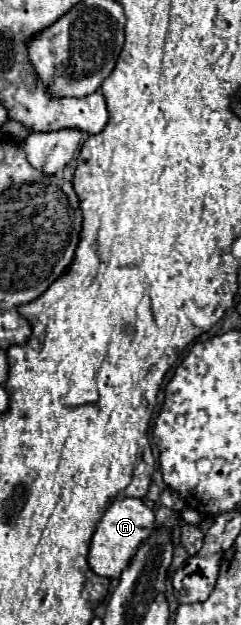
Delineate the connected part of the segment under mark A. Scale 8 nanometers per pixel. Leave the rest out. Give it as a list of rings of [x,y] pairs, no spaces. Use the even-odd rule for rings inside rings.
[[[126,497],[120,501],[114,501],[108,511],[102,515],[88,553],[88,565],[96,575],[118,579],[120,573],[130,565],[132,557],[136,555],[142,541],[148,539],[148,535],[154,531],[154,511],[144,505],[142,499]]]

